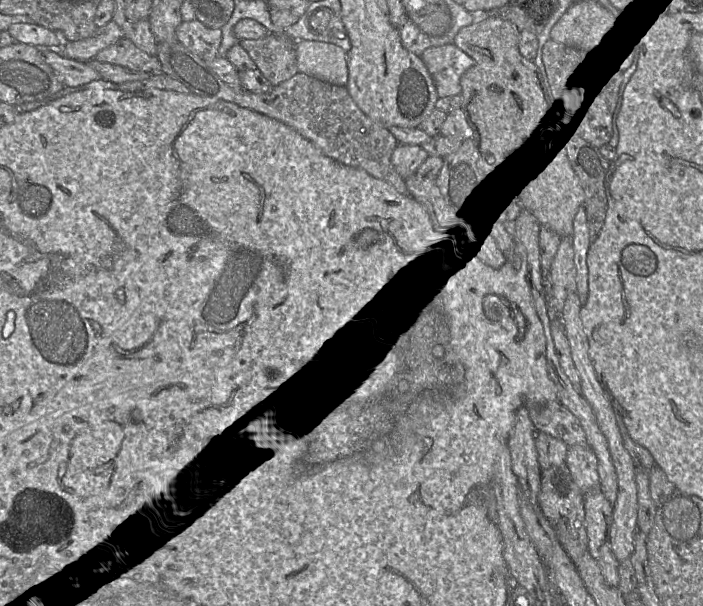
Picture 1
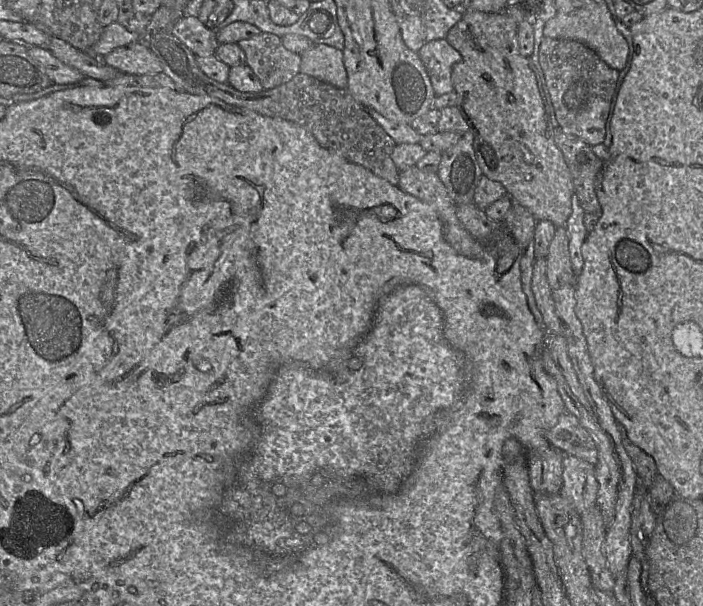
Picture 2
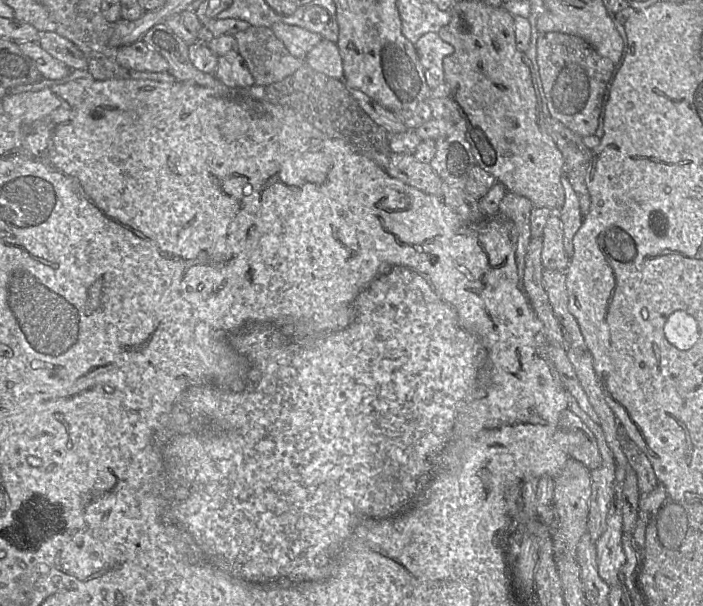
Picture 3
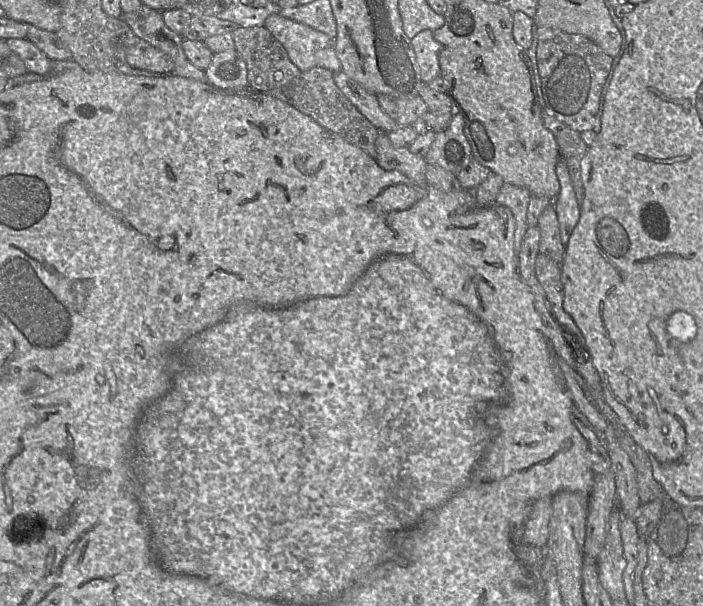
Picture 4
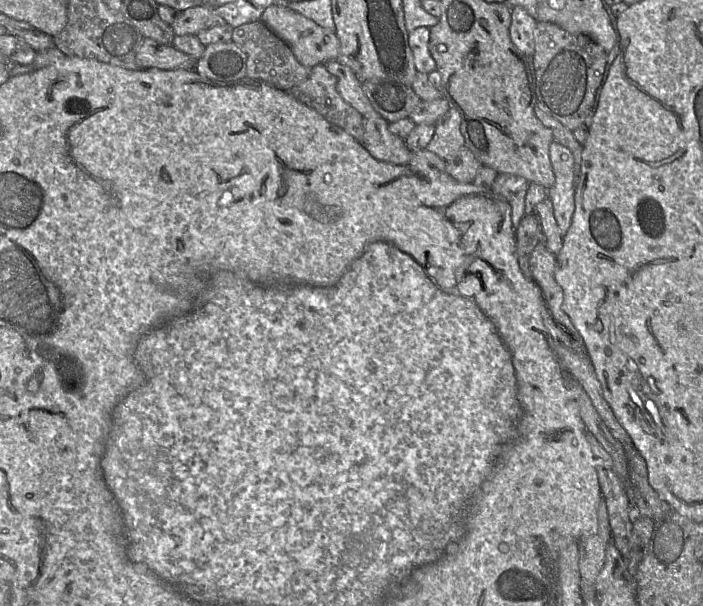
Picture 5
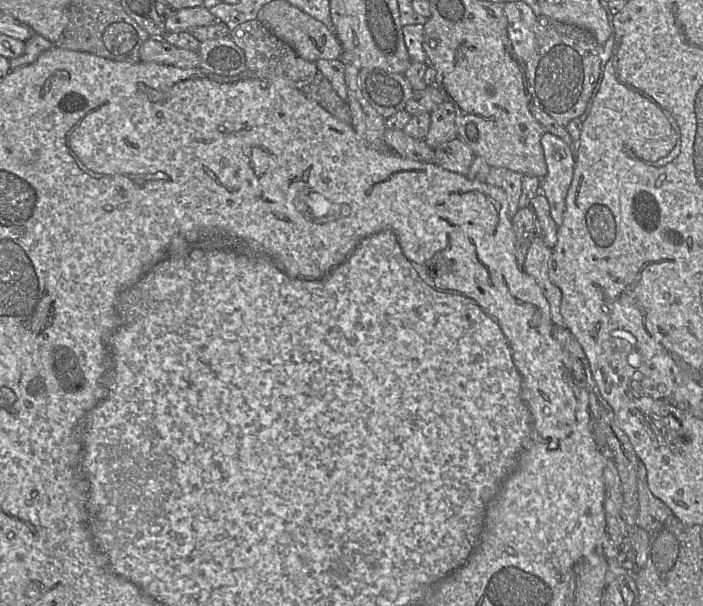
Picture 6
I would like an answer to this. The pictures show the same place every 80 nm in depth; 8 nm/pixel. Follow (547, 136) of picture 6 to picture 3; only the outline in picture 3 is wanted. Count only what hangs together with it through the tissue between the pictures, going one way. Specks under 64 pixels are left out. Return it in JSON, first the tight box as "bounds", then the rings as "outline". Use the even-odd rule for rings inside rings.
{"bounds":[557,174,582,259],"outline":[[[566,174],[561,177],[565,191],[565,202],[557,212],[563,227],[563,244],[566,254],[571,259],[574,253],[573,239],[582,225],[582,214],[578,197]]]}

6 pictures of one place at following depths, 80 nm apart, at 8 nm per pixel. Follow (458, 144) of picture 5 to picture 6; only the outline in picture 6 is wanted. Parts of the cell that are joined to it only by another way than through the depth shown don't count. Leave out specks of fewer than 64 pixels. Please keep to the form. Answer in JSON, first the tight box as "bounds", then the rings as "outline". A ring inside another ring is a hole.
{"bounds":[425,101,458,149],"outline":[[[444,101],[430,113],[430,127],[425,138],[430,148],[434,149],[458,137],[455,118],[454,106],[449,101]]]}

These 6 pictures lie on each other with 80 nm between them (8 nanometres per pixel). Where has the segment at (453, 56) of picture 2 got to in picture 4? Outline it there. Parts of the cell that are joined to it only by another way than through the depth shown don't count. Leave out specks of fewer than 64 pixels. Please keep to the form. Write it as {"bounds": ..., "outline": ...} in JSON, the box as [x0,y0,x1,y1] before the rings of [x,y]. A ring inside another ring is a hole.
{"bounds":[411,30,443,83],"outline":[[[423,30],[411,39],[423,83],[440,76],[439,52],[443,46],[433,37],[433,31]]]}

